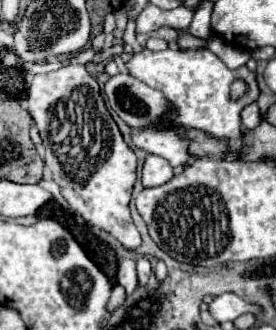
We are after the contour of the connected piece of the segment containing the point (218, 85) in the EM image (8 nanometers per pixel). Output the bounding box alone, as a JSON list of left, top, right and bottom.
[127,49,259,167]

